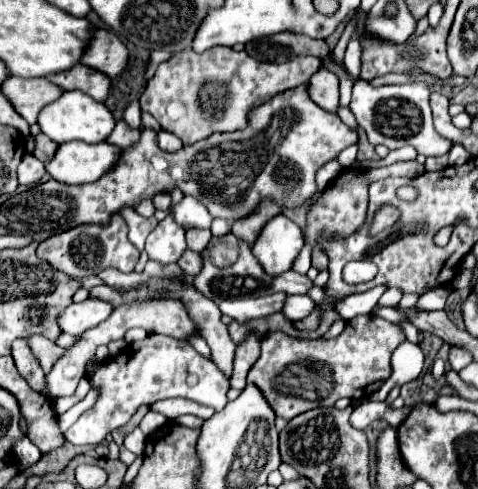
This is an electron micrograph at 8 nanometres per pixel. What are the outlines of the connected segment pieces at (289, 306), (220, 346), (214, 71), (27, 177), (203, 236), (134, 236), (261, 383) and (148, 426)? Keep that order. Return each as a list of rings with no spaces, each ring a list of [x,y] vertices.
[[[288,295],[286,307],[282,307],[280,313],[284,313],[284,317],[290,321],[300,321],[306,315],[310,315],[312,309],[314,309],[314,301],[308,295]]]
[[[152,277],[152,279],[148,279],[146,283],[142,283],[142,285],[134,287],[134,289],[130,289],[130,291],[118,291],[118,289],[114,289],[114,287],[108,287],[108,285],[98,285],[98,287],[92,287],[92,289],[90,289],[90,297],[102,299],[102,301],[110,303],[112,307],[124,305],[124,303],[136,303],[136,301],[156,299],[156,293],[162,293],[162,295],[158,295],[158,297],[170,297],[170,299],[178,299],[178,301],[184,303],[186,311],[188,311],[190,317],[198,323],[202,337],[206,339],[208,347],[212,349],[212,361],[214,361],[226,375],[230,375],[230,373],[232,373],[232,361],[234,361],[234,349],[236,349],[236,345],[232,343],[226,325],[220,321],[222,313],[220,313],[218,305],[216,305],[214,301],[206,299],[202,293],[198,293],[192,285],[180,283],[178,279],[160,279],[160,277]]]
[[[214,47],[202,55],[192,49],[178,51],[158,65],[156,75],[150,79],[140,99],[140,107],[160,123],[162,131],[174,133],[184,145],[192,145],[210,137],[210,133],[244,129],[250,109],[286,89],[304,85],[320,65],[320,59],[308,55],[290,59],[288,63],[260,63],[246,51],[234,51],[230,47]]]
[[[26,155],[22,159],[22,163],[18,165],[18,183],[20,185],[26,185],[26,187],[32,187],[36,183],[40,183],[46,175],[46,169],[44,169],[44,163],[38,161],[36,157],[32,155]]]
[[[188,229],[188,231],[186,231],[188,249],[192,249],[192,251],[196,251],[196,253],[204,251],[204,249],[208,247],[208,243],[210,243],[210,237],[212,237],[210,229]]]
[[[126,207],[126,211],[120,211],[120,215],[124,217],[124,221],[126,221],[126,225],[128,225],[128,229],[130,229],[130,241],[142,251],[144,249],[144,241],[146,241],[146,237],[148,237],[148,233],[156,227],[156,217],[150,217],[150,219],[146,219],[146,217],[140,217],[138,213],[134,213],[134,211],[130,211],[128,207]]]
[[[358,315],[358,317],[350,319],[346,323],[342,335],[336,339],[330,339],[330,341],[324,341],[324,339],[298,341],[284,333],[272,333],[268,339],[262,341],[262,353],[248,373],[248,383],[254,383],[262,391],[262,395],[268,401],[268,405],[272,407],[272,411],[278,417],[284,417],[288,421],[294,415],[300,415],[314,407],[330,407],[342,397],[364,399],[370,393],[366,387],[380,385],[390,377],[392,351],[404,339],[406,339],[406,335],[400,329],[400,325],[394,325],[394,323],[390,323],[382,317],[376,317],[376,315]]]
[[[148,411],[148,413],[144,415],[142,423],[140,423],[140,429],[142,429],[146,435],[150,435],[150,433],[154,433],[158,427],[166,425],[168,421],[170,421],[170,419],[168,419],[166,415],[162,415],[162,413],[156,413],[156,411]]]

